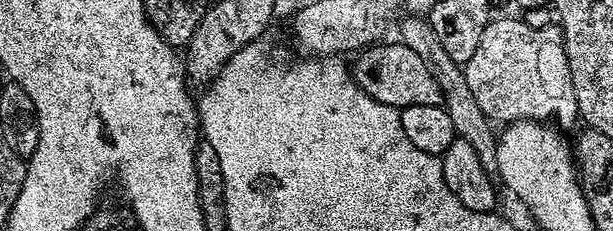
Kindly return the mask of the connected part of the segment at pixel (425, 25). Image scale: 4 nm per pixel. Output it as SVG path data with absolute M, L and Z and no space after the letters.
M409 17L403 20L397 37L408 48L412 48L412 52L416 52L416 56L420 56L420 60L424 60L424 64L428 64L428 70L432 72L432 76L436 76L436 84L440 84L442 89L442 101L448 116L452 116L455 135L468 140L472 144L472 148L476 148L477 154L480 155L480 164L484 164L484 168L492 176L497 175L496 130L490 119L484 116L484 112L480 112L480 104L476 104L476 96L472 96L472 88L468 88L465 69L456 60L452 60L452 56L448 56L448 52L444 52L436 32L432 32L430 23L425 17Z

